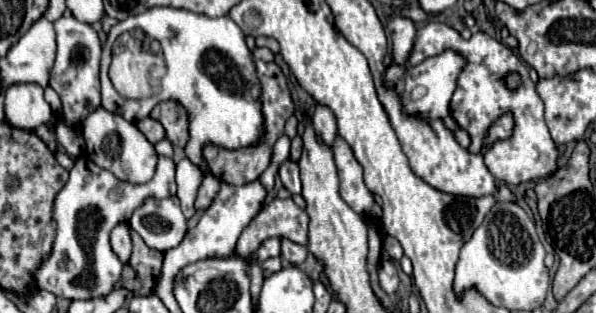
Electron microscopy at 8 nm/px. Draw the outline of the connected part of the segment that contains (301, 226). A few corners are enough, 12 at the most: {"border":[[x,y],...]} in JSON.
{"border":[[273,198],[243,230],[237,254],[267,238],[307,242],[307,214]]}

